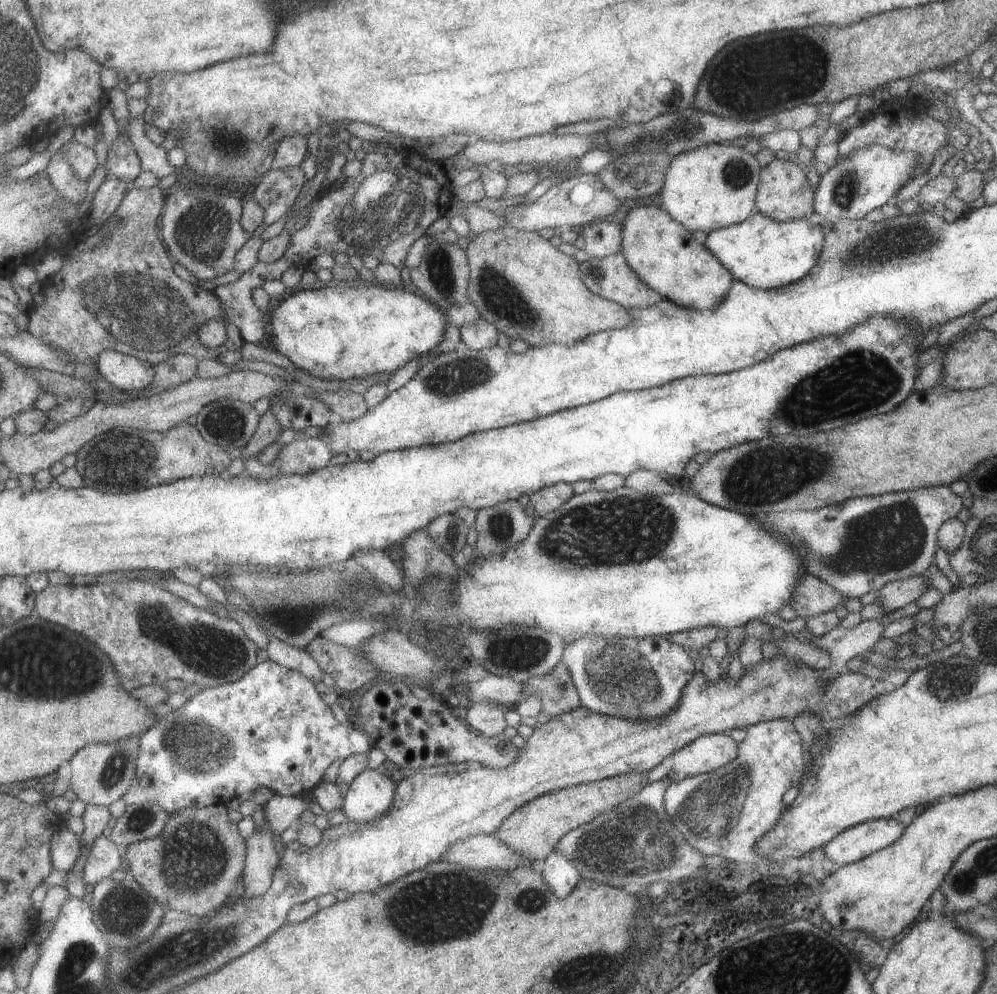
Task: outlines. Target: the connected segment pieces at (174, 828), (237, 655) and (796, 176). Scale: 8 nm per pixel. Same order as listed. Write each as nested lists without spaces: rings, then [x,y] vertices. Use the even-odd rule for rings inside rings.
[[[224,803],[171,813],[165,830],[125,851],[129,871],[160,904],[193,916],[211,916],[228,903],[239,879],[244,880],[248,842],[229,820]]]
[[[138,579],[110,584],[98,582],[93,586],[48,585],[37,596],[36,616],[72,629],[101,646],[113,660],[119,676],[139,680],[143,685],[163,685],[168,680],[181,680],[186,685],[219,687],[240,680],[261,662],[257,654],[259,648],[247,636],[239,622],[221,618],[173,592]]]
[[[774,159],[760,171],[755,196],[755,211],[773,221],[814,218],[813,192],[806,178],[807,170],[798,162]]]

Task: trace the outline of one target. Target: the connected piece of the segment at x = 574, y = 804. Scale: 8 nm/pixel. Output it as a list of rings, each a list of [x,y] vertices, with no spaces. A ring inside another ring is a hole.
[[[646,773],[621,774],[545,794],[525,804],[525,807],[519,808],[512,816],[509,816],[509,819],[506,819],[505,823],[501,824],[501,828],[497,830],[497,838],[533,862],[543,863],[556,851],[557,844],[569,832],[637,795],[637,792],[647,785],[645,776]]]

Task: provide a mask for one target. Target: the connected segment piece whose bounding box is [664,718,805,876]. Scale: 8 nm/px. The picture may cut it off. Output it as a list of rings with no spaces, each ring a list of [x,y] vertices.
[[[773,718],[773,720],[767,720],[764,722],[759,722],[758,724],[753,724],[746,728],[746,736],[737,744],[737,756],[733,758],[733,760],[729,760],[727,764],[723,764],[719,766],[719,768],[715,768],[715,770],[711,770],[711,772],[707,772],[706,774],[701,774],[693,777],[677,777],[676,780],[673,780],[664,793],[664,808],[667,817],[671,824],[673,824],[674,829],[679,830],[681,835],[687,840],[687,844],[693,848],[693,850],[697,850],[697,852],[701,852],[701,854],[705,856],[715,855],[720,856],[723,861],[731,864],[739,864],[739,863],[755,863],[757,865],[757,871],[763,876],[778,874],[779,868],[783,865],[777,865],[772,861],[767,861],[765,856],[759,856],[757,852],[755,852],[755,844],[757,844],[757,838],[759,836],[763,836],[765,832],[769,832],[769,828],[773,828],[775,824],[777,824],[777,820],[779,820],[779,816],[785,810],[786,806],[783,805],[782,796],[784,793],[790,789],[791,787],[799,786],[799,778],[801,778],[801,774],[803,774],[803,770],[805,770],[805,760],[803,760],[803,746],[801,746],[801,740],[799,739],[799,734],[795,731],[793,724],[789,720],[782,720],[779,718]]]

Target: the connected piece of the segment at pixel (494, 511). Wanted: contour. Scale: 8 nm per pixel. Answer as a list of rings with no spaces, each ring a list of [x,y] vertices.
[[[519,500],[479,511],[476,526],[478,546],[474,555],[481,560],[487,560],[489,556],[505,556],[505,552],[519,547],[529,538],[537,520],[539,516],[528,516]]]

